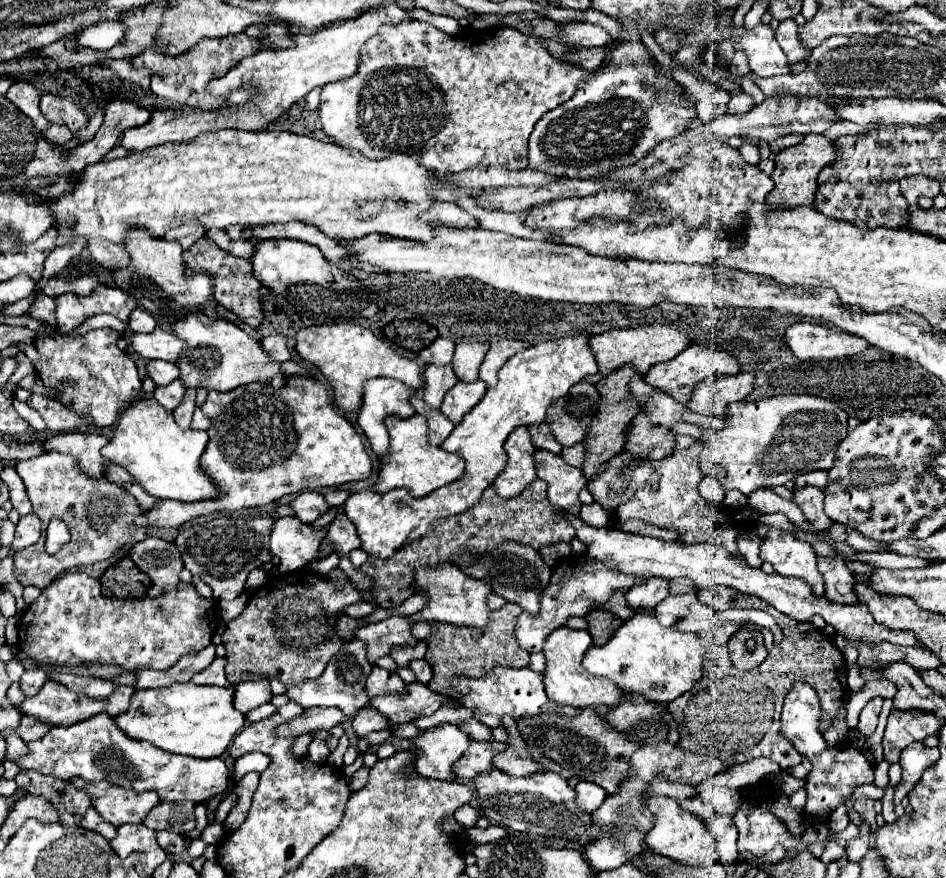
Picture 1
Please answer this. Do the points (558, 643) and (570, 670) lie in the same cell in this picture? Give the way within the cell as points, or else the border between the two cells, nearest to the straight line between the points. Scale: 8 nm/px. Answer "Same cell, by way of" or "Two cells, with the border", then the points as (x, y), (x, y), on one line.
Same cell, by way of (569, 657)

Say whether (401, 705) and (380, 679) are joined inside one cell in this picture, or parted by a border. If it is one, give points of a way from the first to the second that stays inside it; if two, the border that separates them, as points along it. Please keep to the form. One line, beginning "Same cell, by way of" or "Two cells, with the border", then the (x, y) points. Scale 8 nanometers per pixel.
Two cells, with the border (370, 699), (373, 699), (377, 696), (406, 695), (406, 693), (408, 692), (408, 685)

